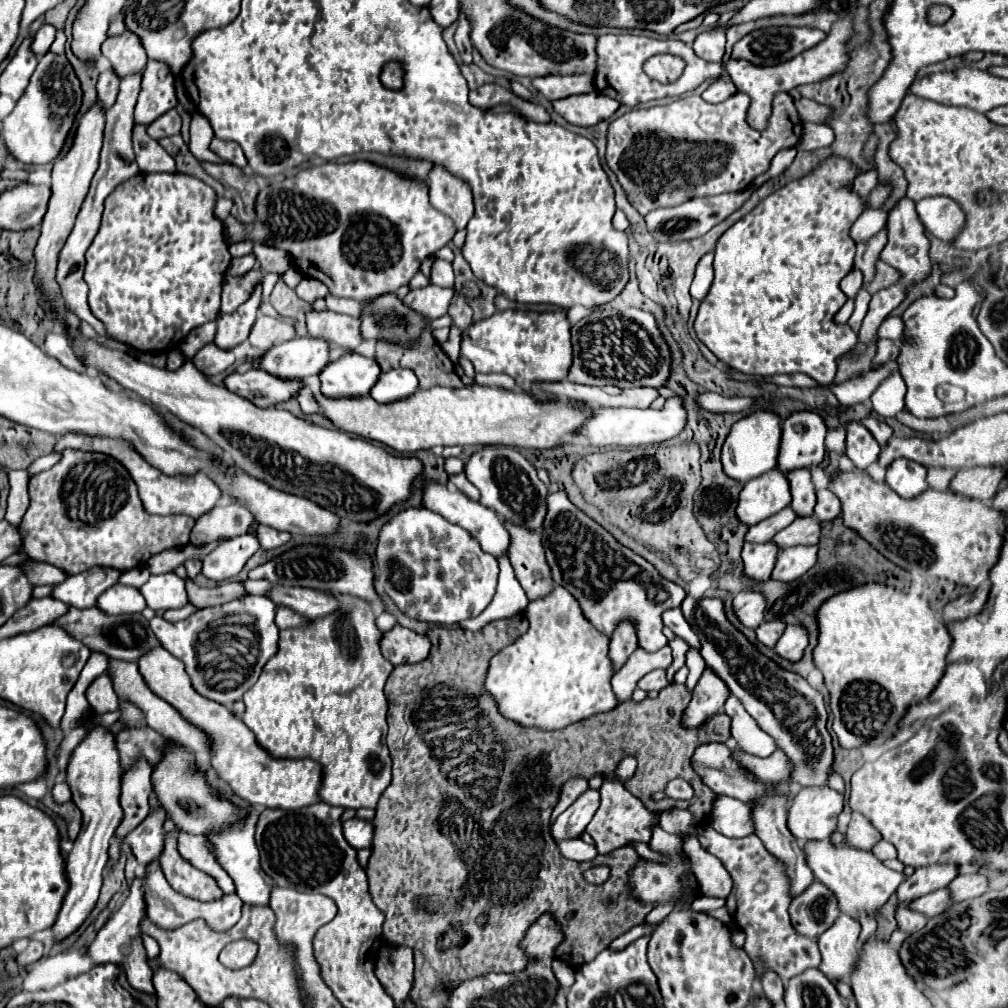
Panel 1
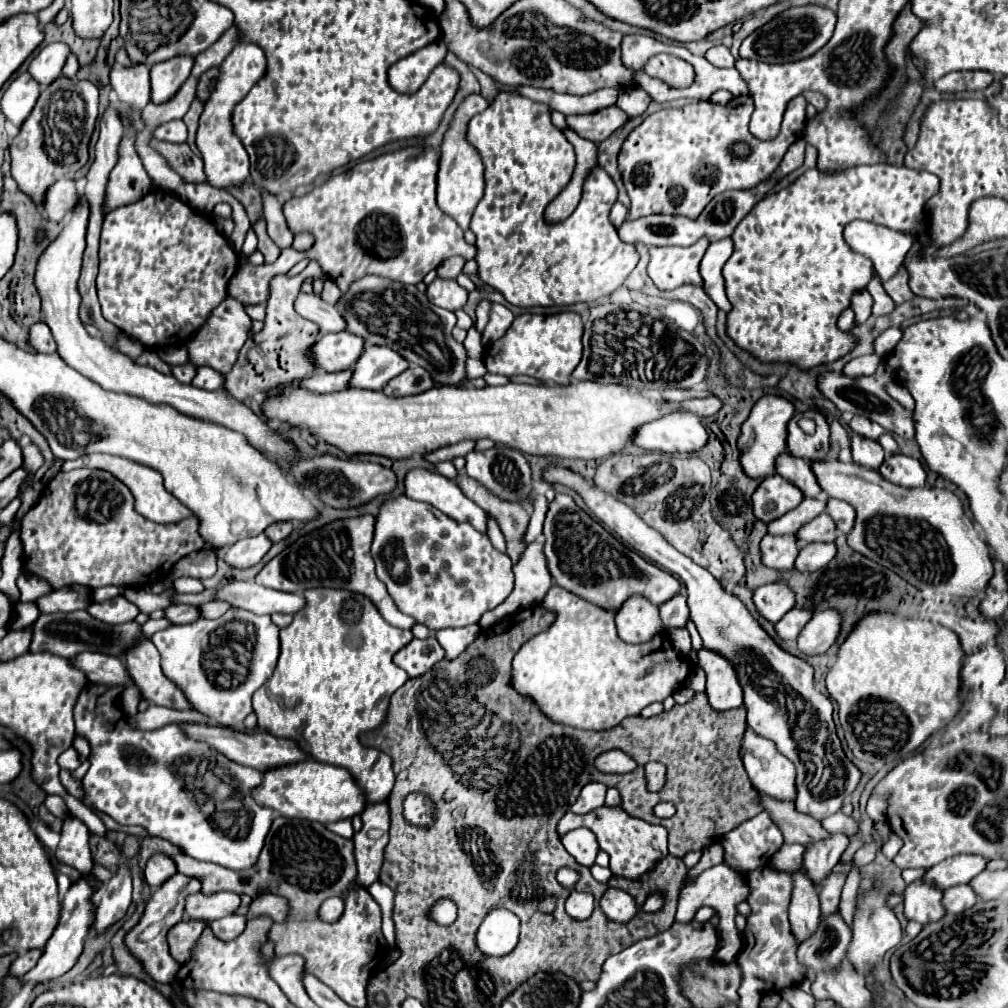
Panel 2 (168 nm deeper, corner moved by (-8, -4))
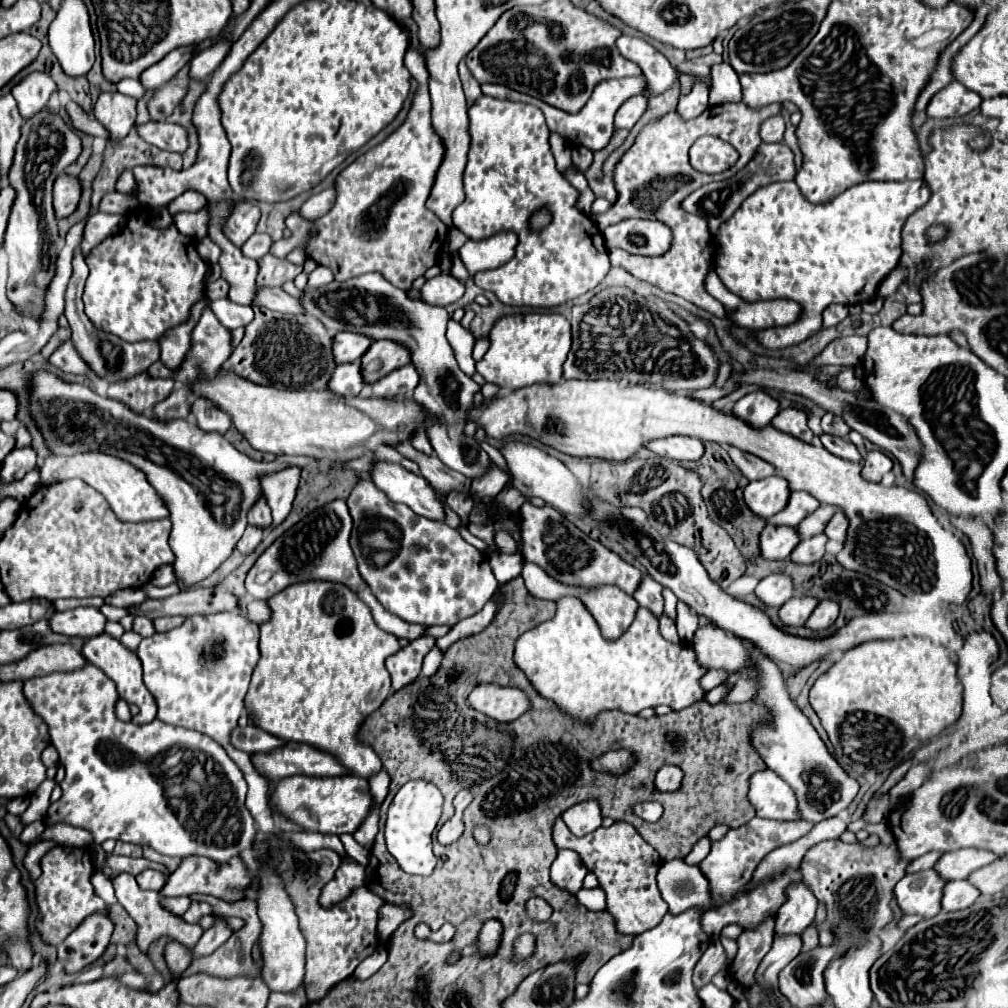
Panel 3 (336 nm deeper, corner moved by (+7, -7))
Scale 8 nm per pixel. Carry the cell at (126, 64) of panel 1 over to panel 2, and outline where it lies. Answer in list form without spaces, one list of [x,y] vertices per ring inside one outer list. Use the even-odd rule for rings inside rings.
[[[146,64],[114,66],[110,72],[112,90],[118,94],[120,102],[142,110],[150,102],[150,68]]]

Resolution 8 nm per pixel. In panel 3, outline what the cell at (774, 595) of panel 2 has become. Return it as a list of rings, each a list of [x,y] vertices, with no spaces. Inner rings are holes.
[[[775,573],[765,577],[757,589],[755,589],[757,597],[769,605],[769,607],[781,607],[785,601],[789,601],[795,591],[793,591],[793,579],[789,579],[789,575],[785,573]]]

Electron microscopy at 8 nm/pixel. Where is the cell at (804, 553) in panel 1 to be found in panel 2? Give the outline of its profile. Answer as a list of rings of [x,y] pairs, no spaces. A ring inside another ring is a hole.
[[[808,544],[800,550],[796,558],[796,570],[798,572],[816,572],[824,568],[836,554],[834,544]]]

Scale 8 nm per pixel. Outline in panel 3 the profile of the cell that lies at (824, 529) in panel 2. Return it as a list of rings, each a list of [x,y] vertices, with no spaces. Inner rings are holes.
[[[821,505],[817,511],[813,511],[805,521],[799,523],[797,531],[801,535],[801,539],[809,539],[813,535],[819,535],[823,533],[825,529],[825,523],[829,523],[829,519],[837,513],[837,507],[835,505]]]

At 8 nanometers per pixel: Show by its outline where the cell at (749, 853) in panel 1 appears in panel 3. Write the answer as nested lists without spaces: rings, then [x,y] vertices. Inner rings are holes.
[[[767,919],[757,929],[743,931],[737,939],[739,951],[729,967],[729,973],[743,987],[755,985],[755,969],[769,951],[769,937],[773,937],[773,925],[775,919]]]

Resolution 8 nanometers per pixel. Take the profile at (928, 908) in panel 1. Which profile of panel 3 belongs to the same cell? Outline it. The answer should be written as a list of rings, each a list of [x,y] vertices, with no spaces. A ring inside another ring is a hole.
[[[967,879],[949,881],[943,889],[943,911],[959,911],[971,907],[979,895],[981,893],[977,893],[977,889]]]

